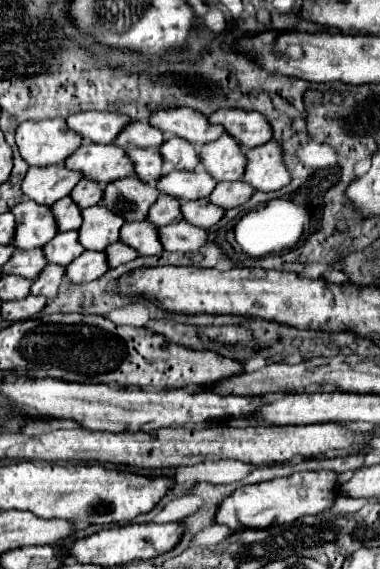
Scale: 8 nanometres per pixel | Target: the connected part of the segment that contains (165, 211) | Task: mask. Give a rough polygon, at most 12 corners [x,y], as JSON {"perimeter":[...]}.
{"perimeter":[[162,193],[150,207],[148,221],[158,227],[182,221],[176,197]]}

